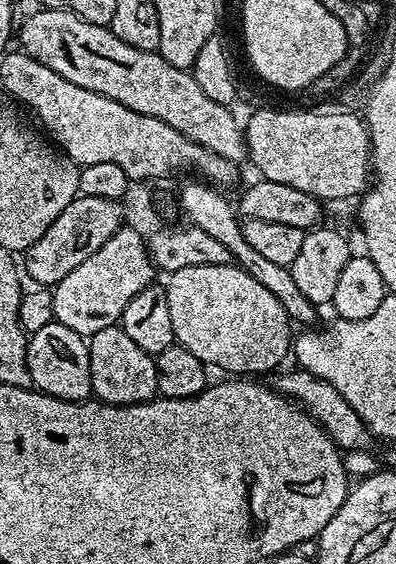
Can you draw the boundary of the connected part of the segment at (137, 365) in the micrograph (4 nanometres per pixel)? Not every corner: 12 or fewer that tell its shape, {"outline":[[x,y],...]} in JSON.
{"outline":[[121,325],[89,335],[92,394],[136,406],[158,394],[155,355]]}

